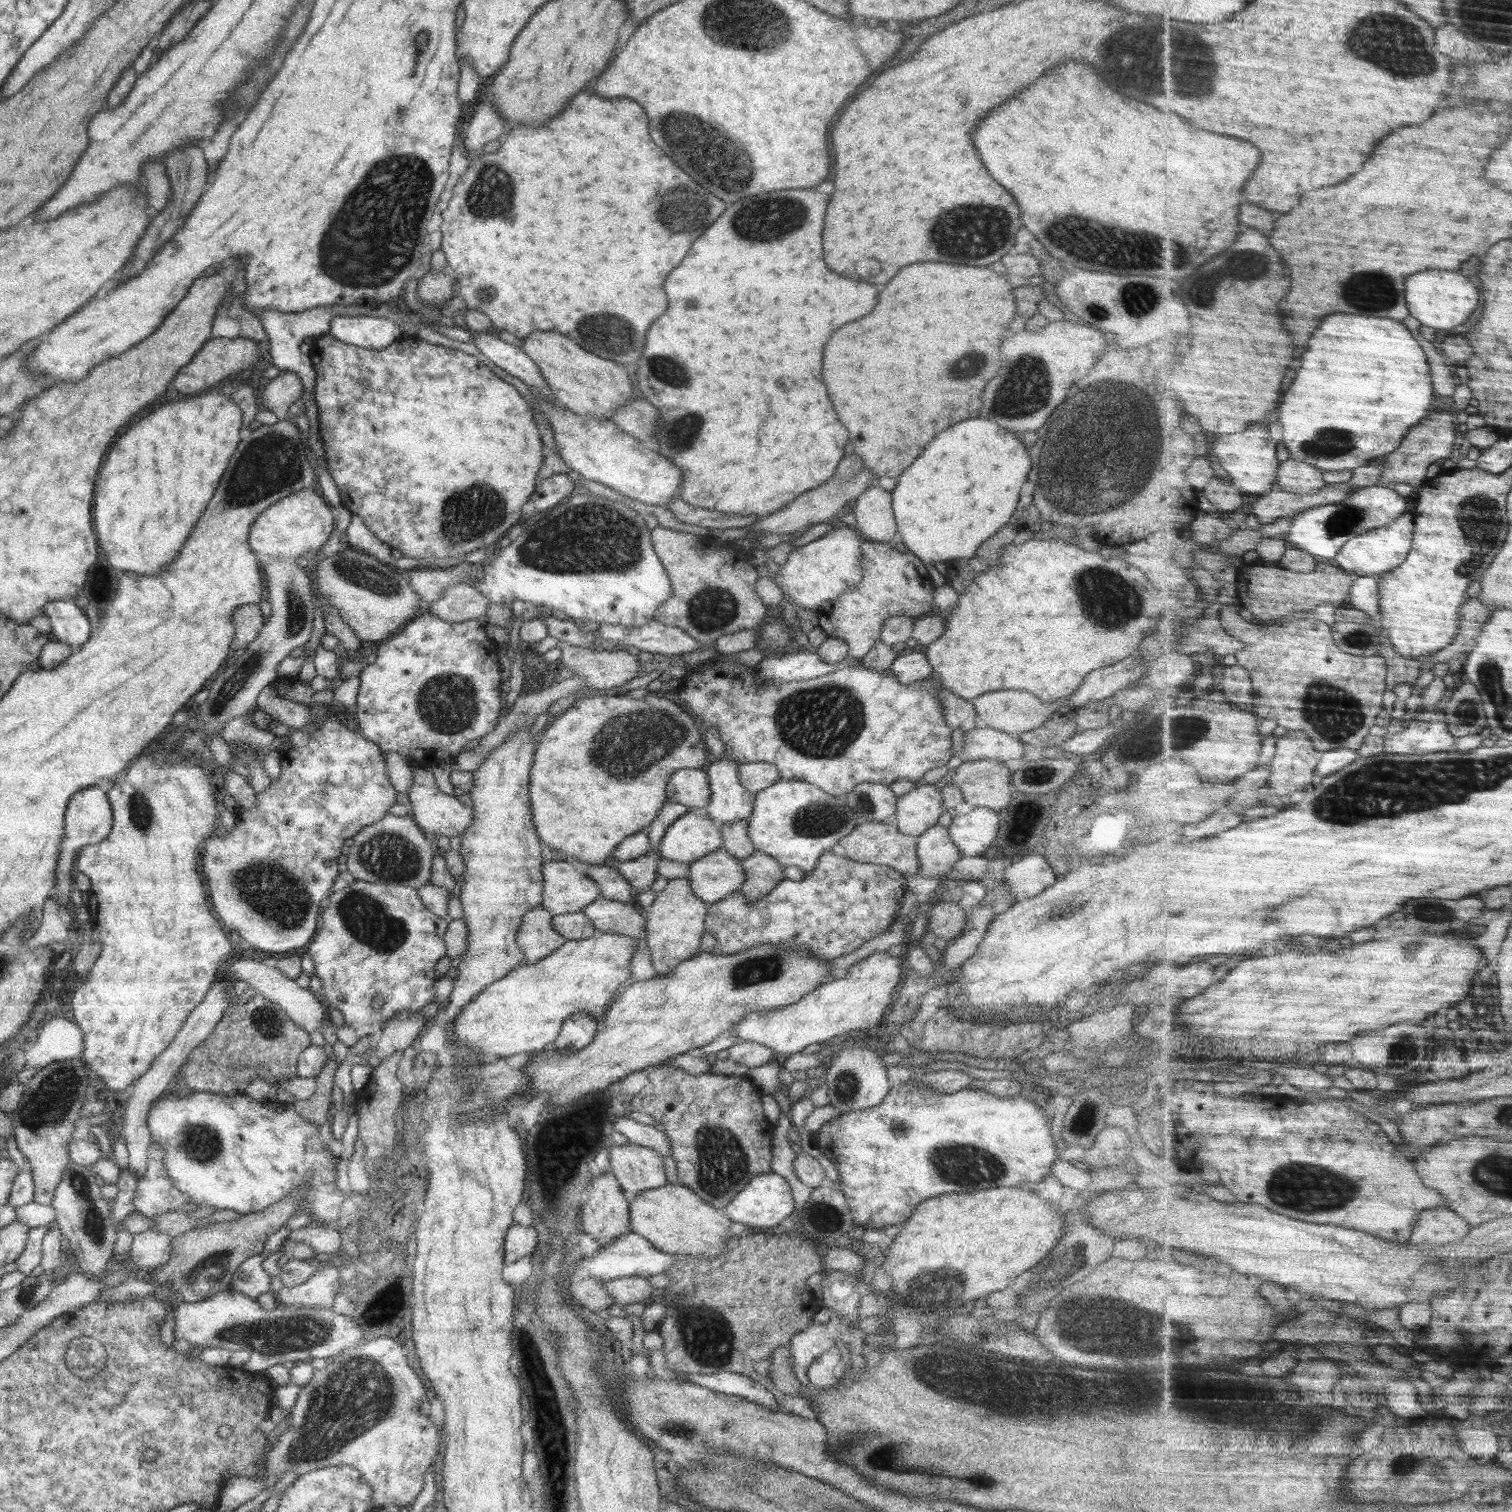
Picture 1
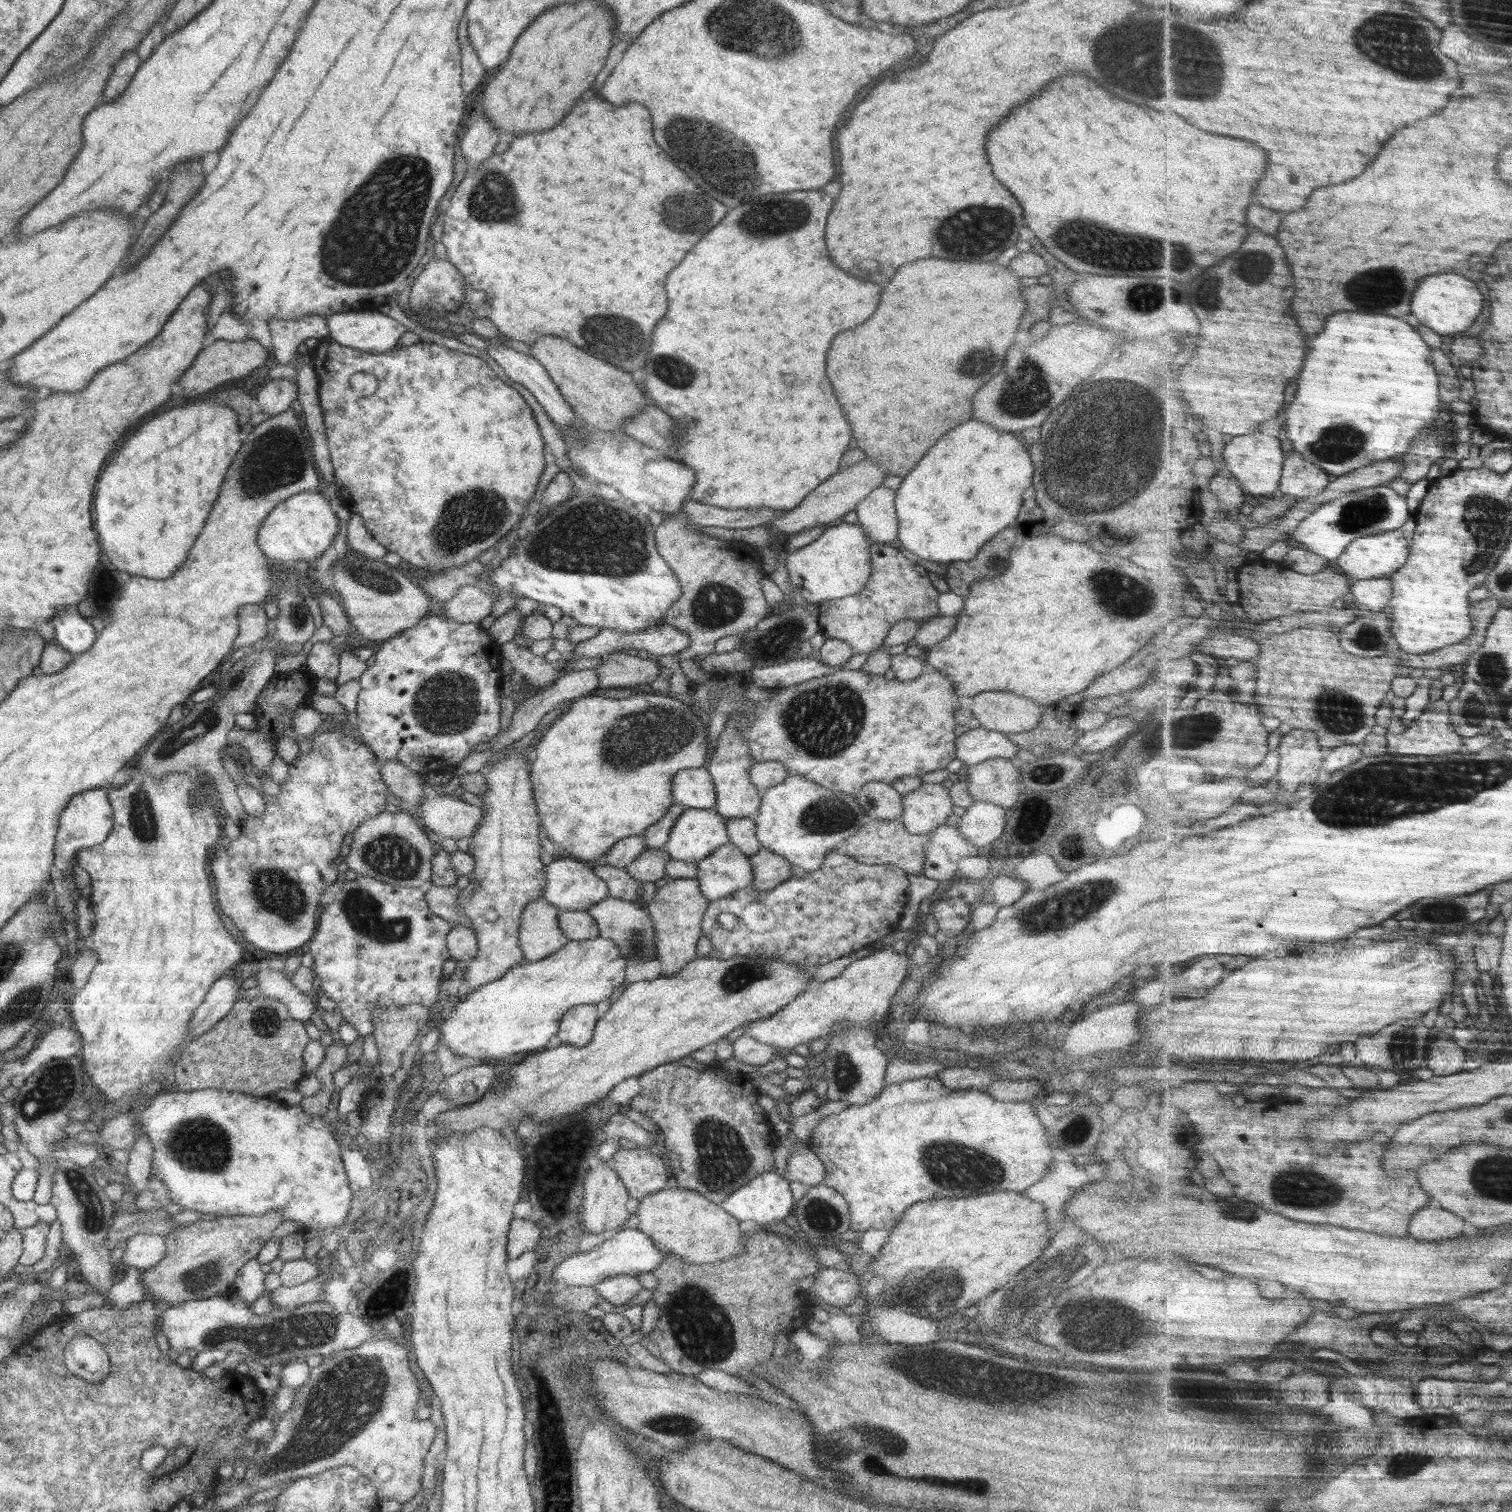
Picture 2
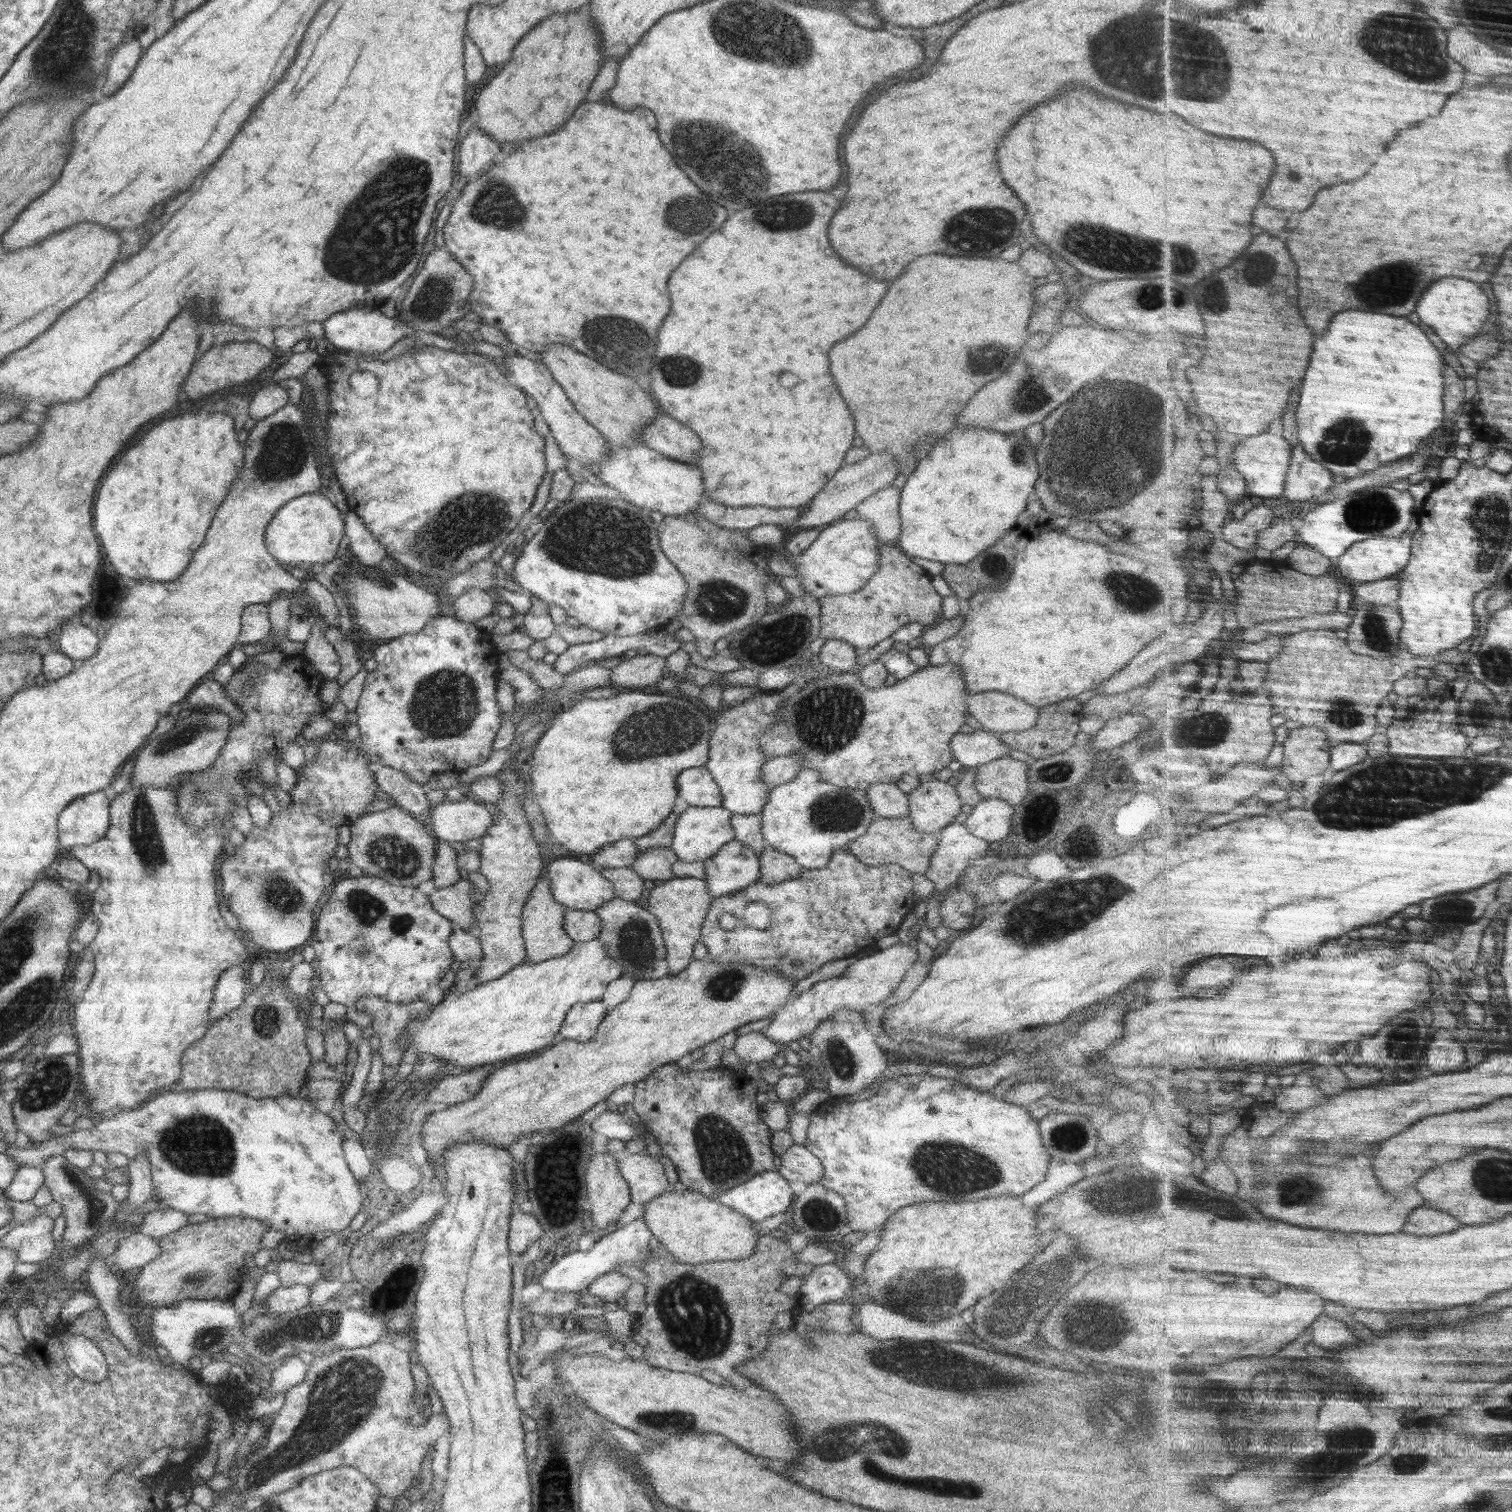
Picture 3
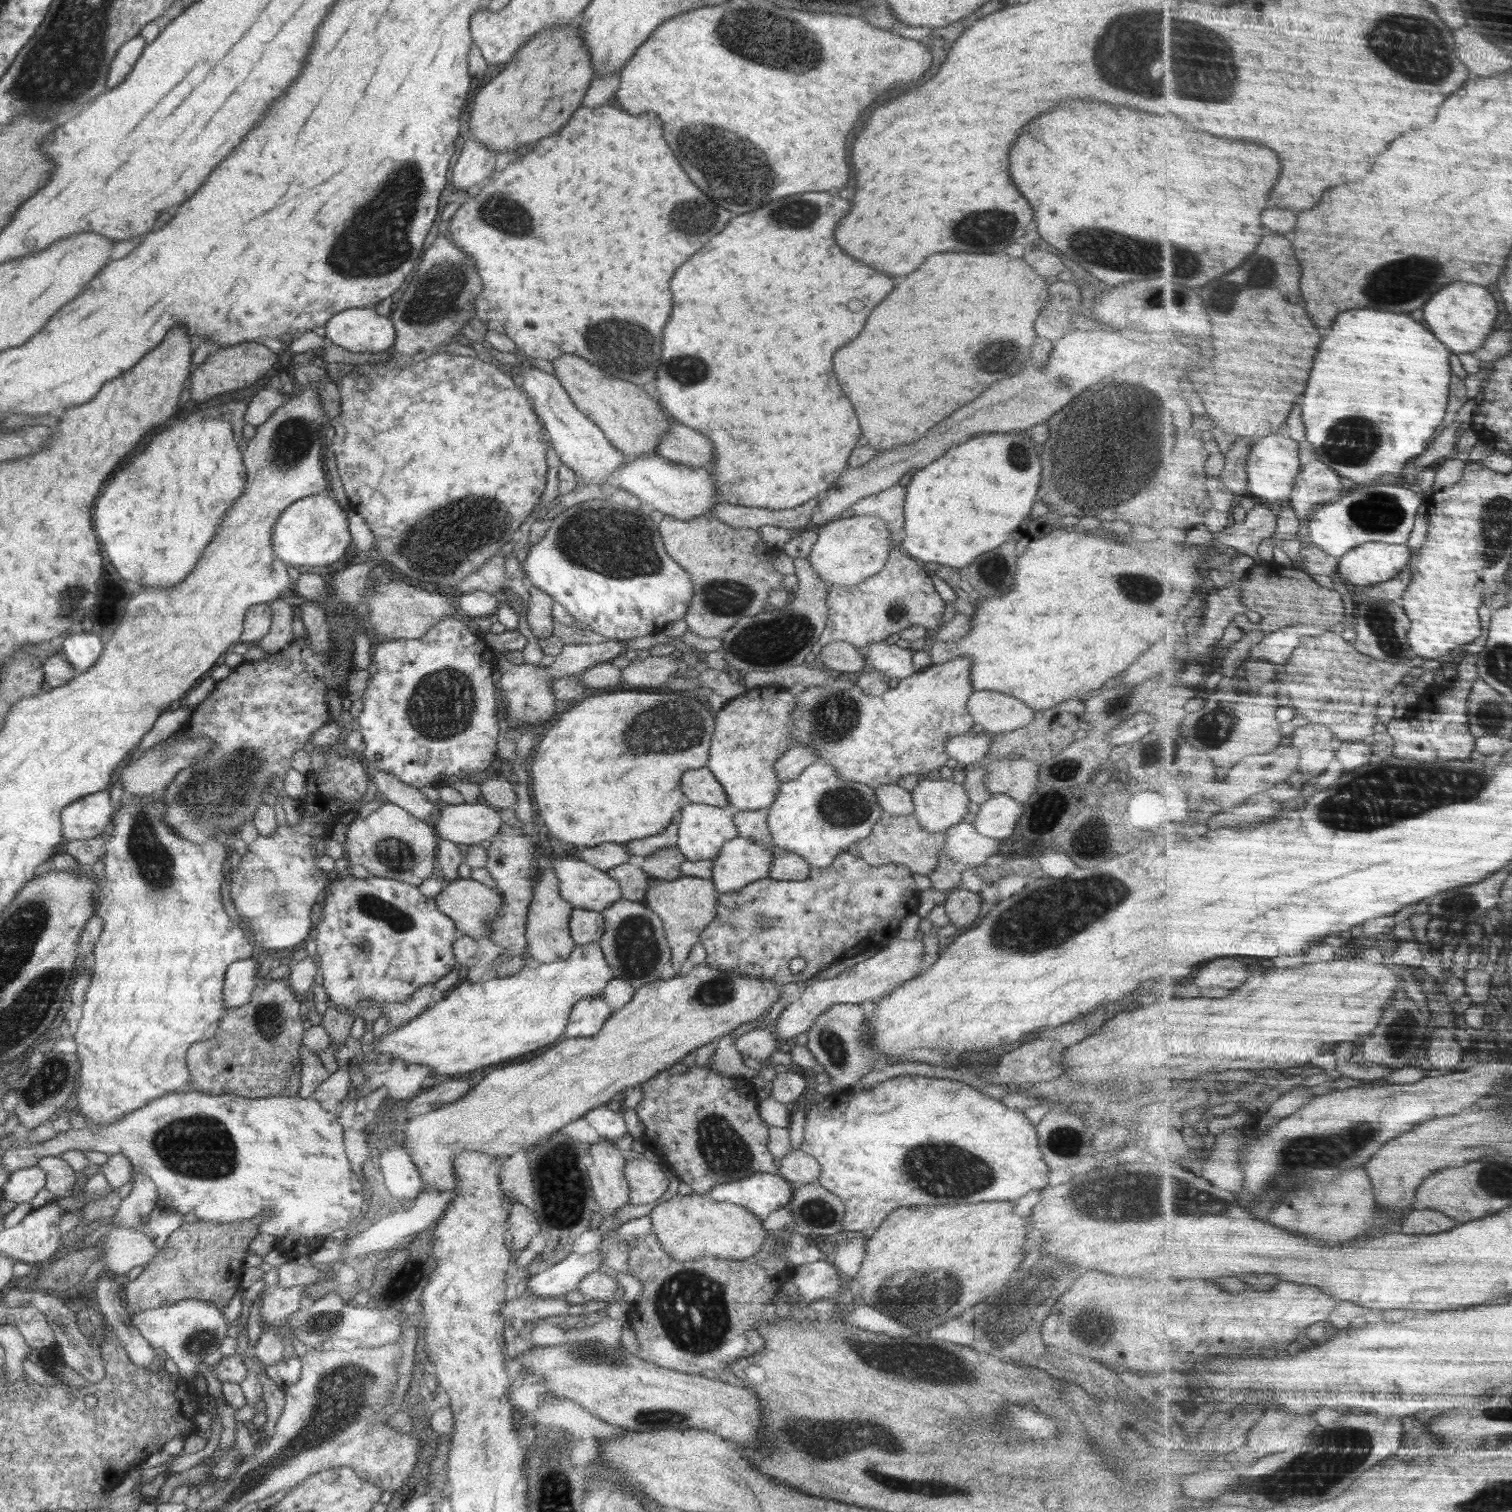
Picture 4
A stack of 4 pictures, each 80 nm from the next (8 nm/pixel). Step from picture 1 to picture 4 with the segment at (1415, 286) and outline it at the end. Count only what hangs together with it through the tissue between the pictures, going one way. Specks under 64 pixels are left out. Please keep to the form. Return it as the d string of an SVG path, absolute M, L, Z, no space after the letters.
M1456 282L1454 286L1446 286L1436 294L1436 298L1428 302L1423 311L1432 330L1436 330L1436 336L1442 338L1442 342L1452 348L1454 354L1472 354L1484 347L1484 343L1491 338L1494 324L1500 316L1494 294L1486 286L1476 286L1468 282Z

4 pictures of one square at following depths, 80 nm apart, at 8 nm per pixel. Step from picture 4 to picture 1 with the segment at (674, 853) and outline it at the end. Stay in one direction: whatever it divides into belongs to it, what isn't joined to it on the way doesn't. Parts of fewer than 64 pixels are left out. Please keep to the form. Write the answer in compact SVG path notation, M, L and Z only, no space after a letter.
M650 850L644 856L636 858L636 860L622 862L615 869L625 876L625 879L634 888L635 893L641 893L650 889L658 874L656 867L658 861L662 859L658 850Z

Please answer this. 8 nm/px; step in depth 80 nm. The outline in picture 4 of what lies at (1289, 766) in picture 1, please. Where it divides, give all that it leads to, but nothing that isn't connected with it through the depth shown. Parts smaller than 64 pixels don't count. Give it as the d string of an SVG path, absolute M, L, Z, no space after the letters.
M1309 722L1293 734L1292 746L1301 750L1299 772L1308 778L1326 772L1338 753L1339 740L1334 731L1328 725Z

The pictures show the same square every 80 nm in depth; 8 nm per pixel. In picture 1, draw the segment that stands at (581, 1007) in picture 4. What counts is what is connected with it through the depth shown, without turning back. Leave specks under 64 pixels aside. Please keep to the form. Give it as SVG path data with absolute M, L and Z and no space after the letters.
M572 1013L571 1017L566 1018L562 1023L559 1036L554 1041L555 1050L569 1055L572 1051L584 1048L592 1042L597 1027L596 1020L589 1014Z

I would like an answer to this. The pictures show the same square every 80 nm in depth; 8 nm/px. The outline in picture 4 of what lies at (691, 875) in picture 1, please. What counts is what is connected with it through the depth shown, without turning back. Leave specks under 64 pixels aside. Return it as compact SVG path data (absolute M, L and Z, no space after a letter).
M740 837L724 842L712 862L710 876L717 892L739 891L751 882L767 878L774 861L771 847L772 844L761 845Z

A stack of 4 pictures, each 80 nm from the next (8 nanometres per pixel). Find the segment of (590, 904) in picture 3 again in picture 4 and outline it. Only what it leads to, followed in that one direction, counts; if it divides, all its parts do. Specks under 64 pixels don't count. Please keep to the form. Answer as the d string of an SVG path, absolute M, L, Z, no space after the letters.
M559 857L550 866L557 876L560 896L573 907L601 912L621 899L620 883L610 878L606 871L598 870L586 862L577 859L568 860L565 857Z

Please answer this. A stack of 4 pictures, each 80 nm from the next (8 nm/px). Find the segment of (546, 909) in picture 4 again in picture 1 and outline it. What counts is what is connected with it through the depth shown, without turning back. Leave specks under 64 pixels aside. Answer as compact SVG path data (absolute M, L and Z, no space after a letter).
M542 905L524 913L517 935L517 943L524 953L524 963L534 964L546 958L567 942L556 930L552 930L553 914Z

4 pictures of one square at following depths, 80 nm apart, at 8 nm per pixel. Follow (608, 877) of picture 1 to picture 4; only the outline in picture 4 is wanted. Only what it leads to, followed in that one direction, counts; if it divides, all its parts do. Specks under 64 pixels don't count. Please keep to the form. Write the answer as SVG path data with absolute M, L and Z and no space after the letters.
M636 861L614 866L614 868L610 868L607 871L607 874L610 878L620 883L622 899L638 902L638 900L642 900L645 897L649 876L644 874L642 868L638 868Z

